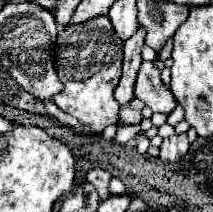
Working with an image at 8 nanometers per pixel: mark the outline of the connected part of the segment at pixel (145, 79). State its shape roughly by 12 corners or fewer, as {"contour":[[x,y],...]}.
{"contour":[[143,62],[135,96],[153,112],[177,106],[153,62]]}

